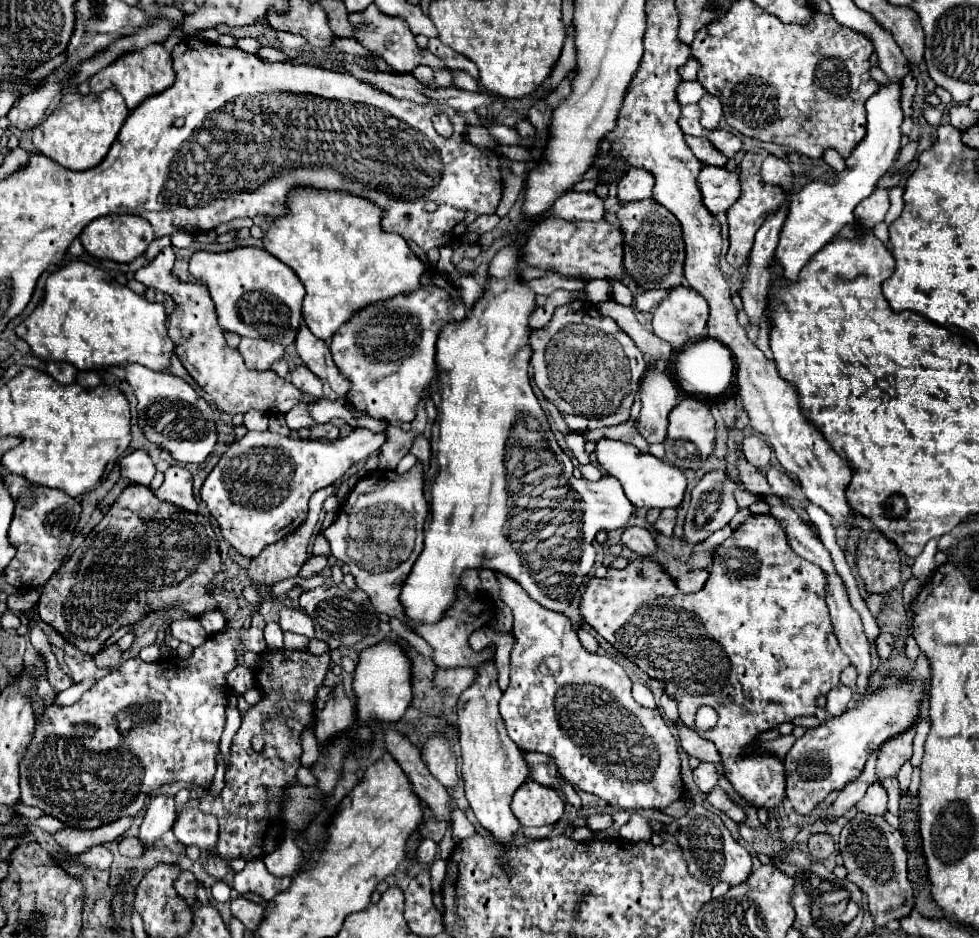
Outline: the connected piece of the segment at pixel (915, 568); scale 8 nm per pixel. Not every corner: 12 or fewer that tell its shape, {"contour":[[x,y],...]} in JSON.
{"contour":[[931,539],[915,559],[913,575],[926,584],[936,571],[938,540]]}

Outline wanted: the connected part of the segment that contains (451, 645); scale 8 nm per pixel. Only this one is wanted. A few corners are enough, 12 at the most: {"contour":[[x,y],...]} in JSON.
{"contour":[[458,600],[438,624],[410,624],[434,648],[440,668],[478,666],[492,644],[474,652],[468,636],[490,624],[494,604]]}

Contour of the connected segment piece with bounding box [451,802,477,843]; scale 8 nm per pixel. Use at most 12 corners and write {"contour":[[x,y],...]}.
{"contour":[[454,802],[451,835],[456,843],[477,831]]}

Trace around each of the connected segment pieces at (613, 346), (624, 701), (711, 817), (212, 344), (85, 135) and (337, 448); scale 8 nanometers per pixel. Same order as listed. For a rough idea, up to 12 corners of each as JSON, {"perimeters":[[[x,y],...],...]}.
{"perimeters":[[[596,306],[532,330],[536,386],[568,428],[628,420],[646,362]],[[512,578],[508,736],[624,810],[684,796],[678,738]],[[702,806],[668,824],[702,884],[738,886],[752,856]],[[166,247],[134,278],[170,294],[182,366],[228,416],[286,414],[300,390],[246,368],[206,286],[172,278]],[[114,90],[68,92],[32,132],[64,168],[98,166],[128,118]],[[248,432],[200,494],[254,558],[384,440]]]}

